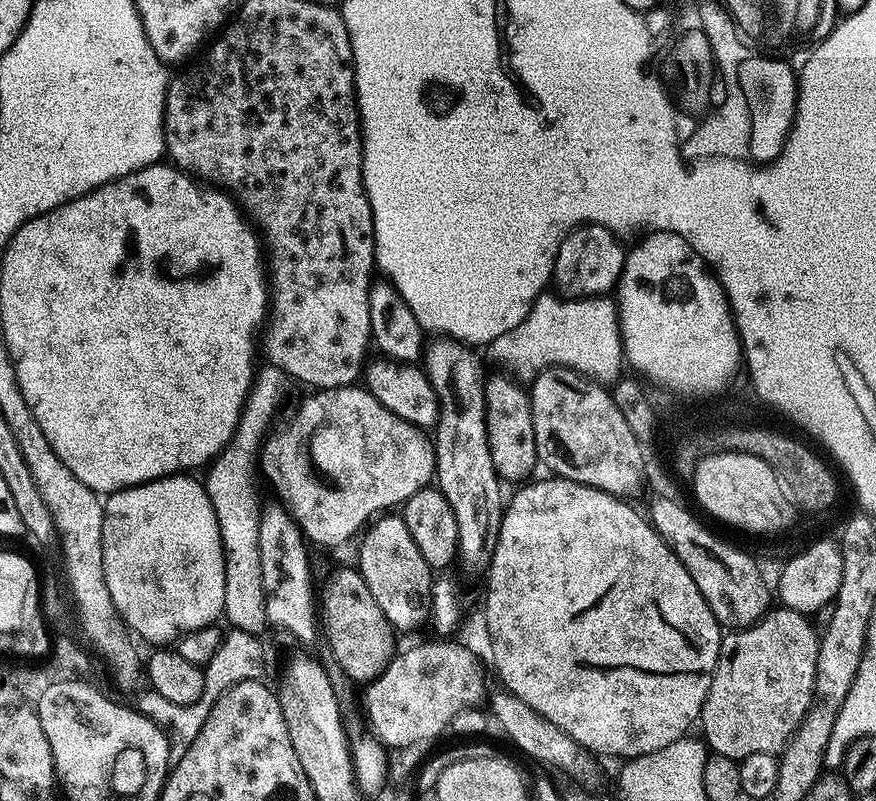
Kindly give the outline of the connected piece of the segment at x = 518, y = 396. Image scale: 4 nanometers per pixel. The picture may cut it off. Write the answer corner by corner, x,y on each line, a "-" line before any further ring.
491,375
484,382
484,410
486,438
497,476
504,482
527,481
533,475
538,463
534,422
532,421
532,401
529,393
525,389
523,392
510,380

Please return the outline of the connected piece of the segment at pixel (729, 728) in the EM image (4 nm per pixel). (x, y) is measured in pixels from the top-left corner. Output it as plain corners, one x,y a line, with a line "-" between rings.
776,606
756,625
745,630
729,631
721,639
718,662
699,718
699,723
704,724
703,739
715,755
739,762
750,754
776,754
796,731
796,727
808,713
816,691
820,642
817,629
815,632
808,620
811,619
803,613

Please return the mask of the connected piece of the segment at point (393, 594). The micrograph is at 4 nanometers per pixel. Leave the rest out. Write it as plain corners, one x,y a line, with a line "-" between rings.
381,515
372,526
372,533
360,546
358,571
366,586
370,586
374,602
382,606
382,614
386,614
393,629
397,633
412,632
419,624
429,623
432,614
433,569
428,567
426,558
422,558
418,546
414,546
414,538
410,538
410,530
403,515

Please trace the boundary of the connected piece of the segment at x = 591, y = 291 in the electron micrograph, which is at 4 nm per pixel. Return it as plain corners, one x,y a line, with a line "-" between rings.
600,225
581,227
563,240
555,258
553,283
565,299
591,299
609,295
624,268
625,249
618,244
615,233

